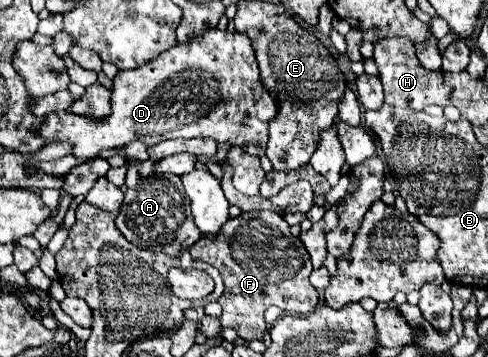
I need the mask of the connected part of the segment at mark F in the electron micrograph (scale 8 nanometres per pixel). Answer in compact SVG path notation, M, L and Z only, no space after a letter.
M252 211L252 213L242 213L239 217L230 218L222 225L222 229L216 237L198 239L192 245L190 253L194 259L206 261L220 271L220 275L224 279L224 293L218 299L218 303L222 305L220 323L222 323L222 327L236 329L238 335L246 341L262 339L262 333L266 329L264 311L270 305L282 307L290 315L308 315L318 305L318 293L308 281L308 275L312 273L312 263L308 261L308 251L304 249L302 241L290 233L290 225L282 219L282 215L278 215L274 211Z

